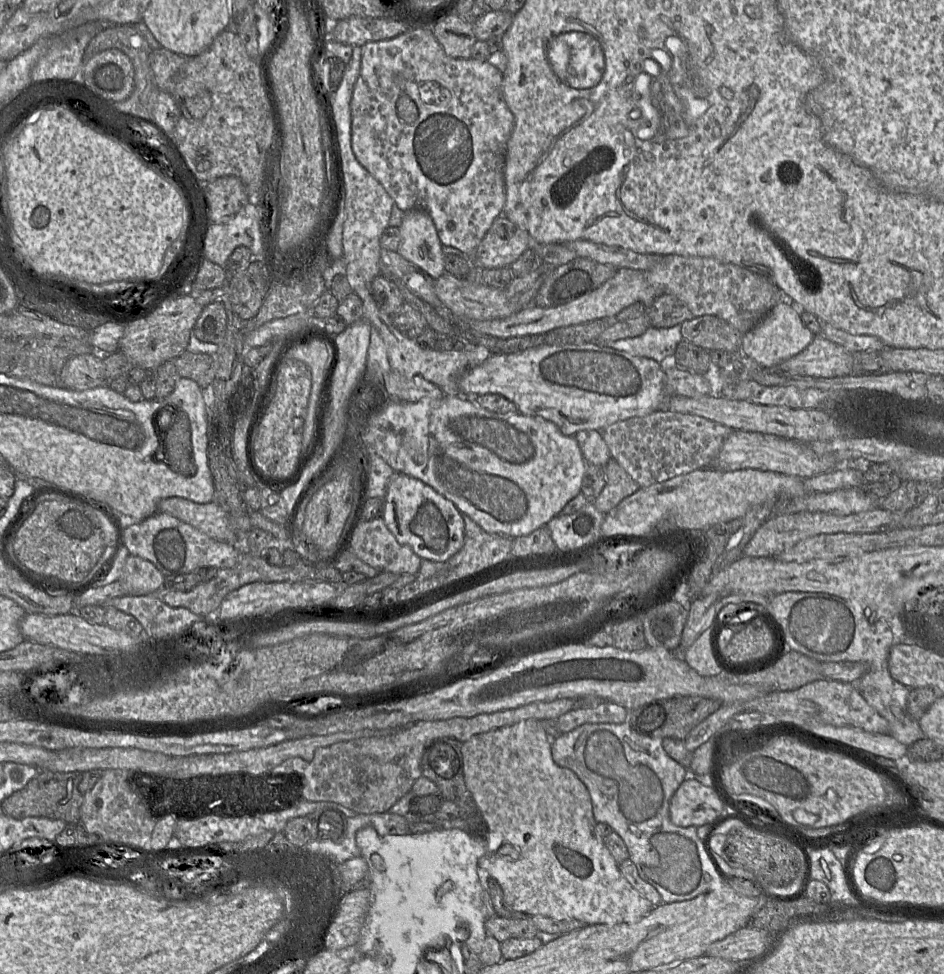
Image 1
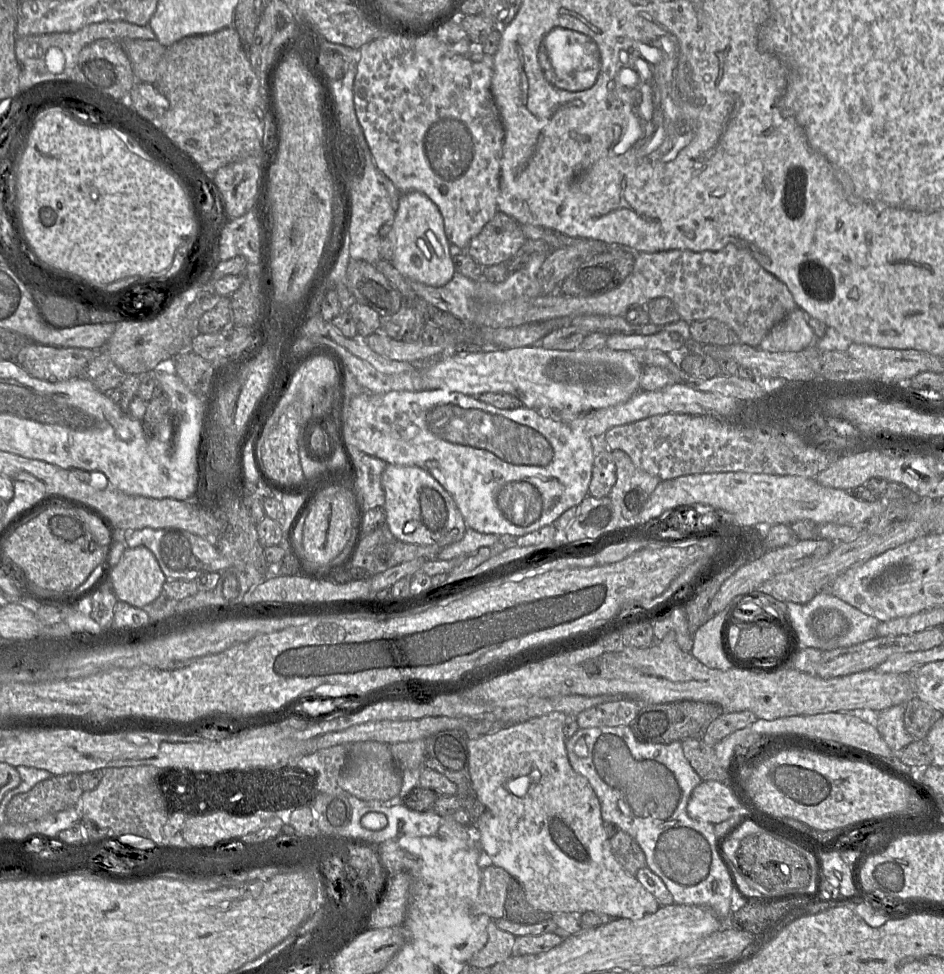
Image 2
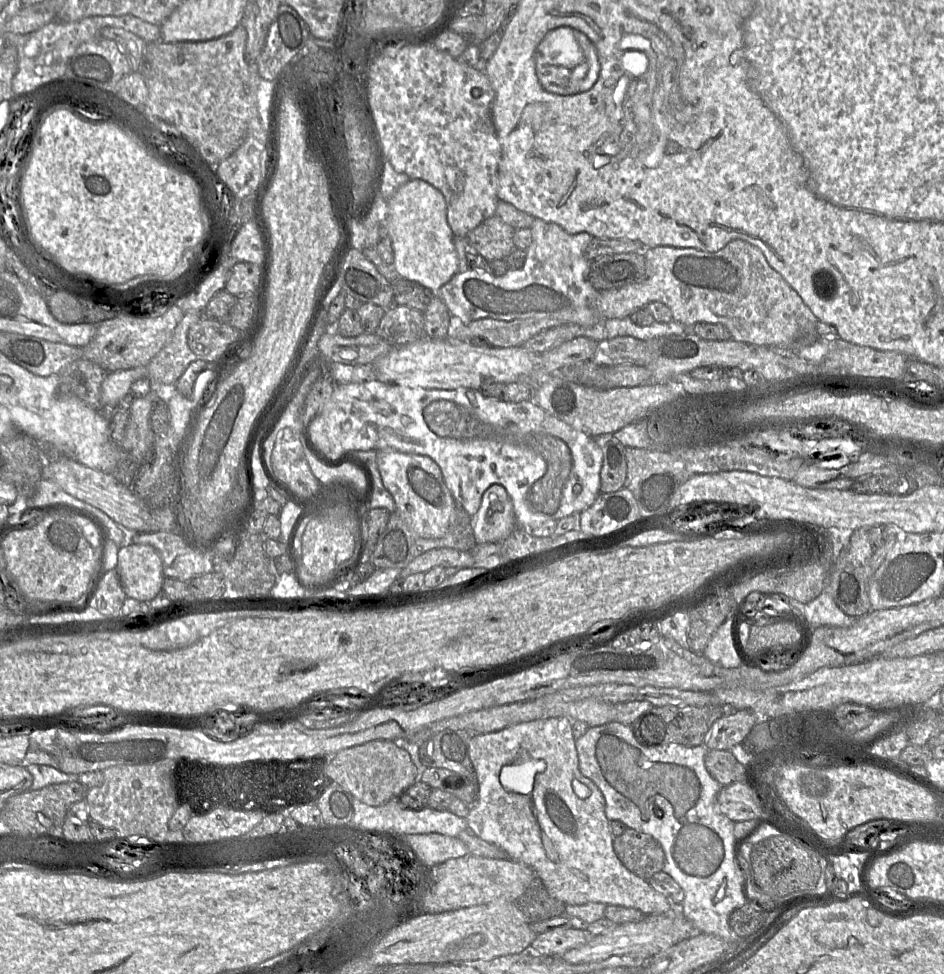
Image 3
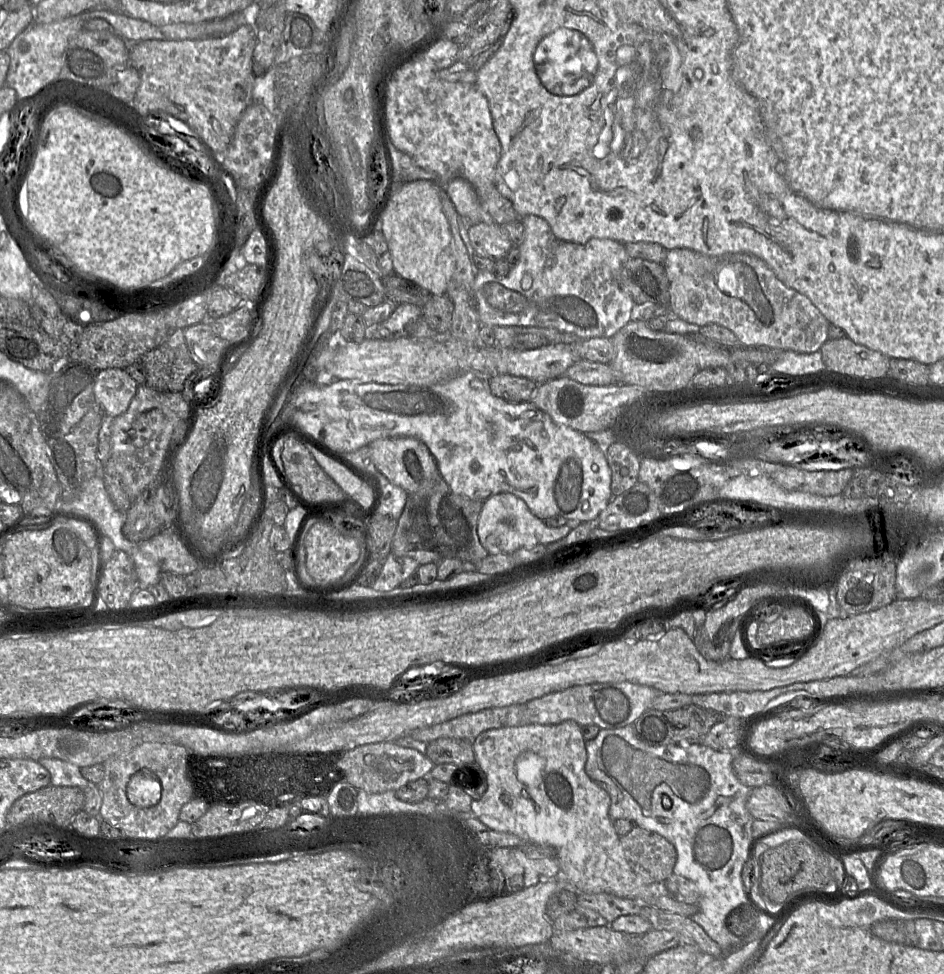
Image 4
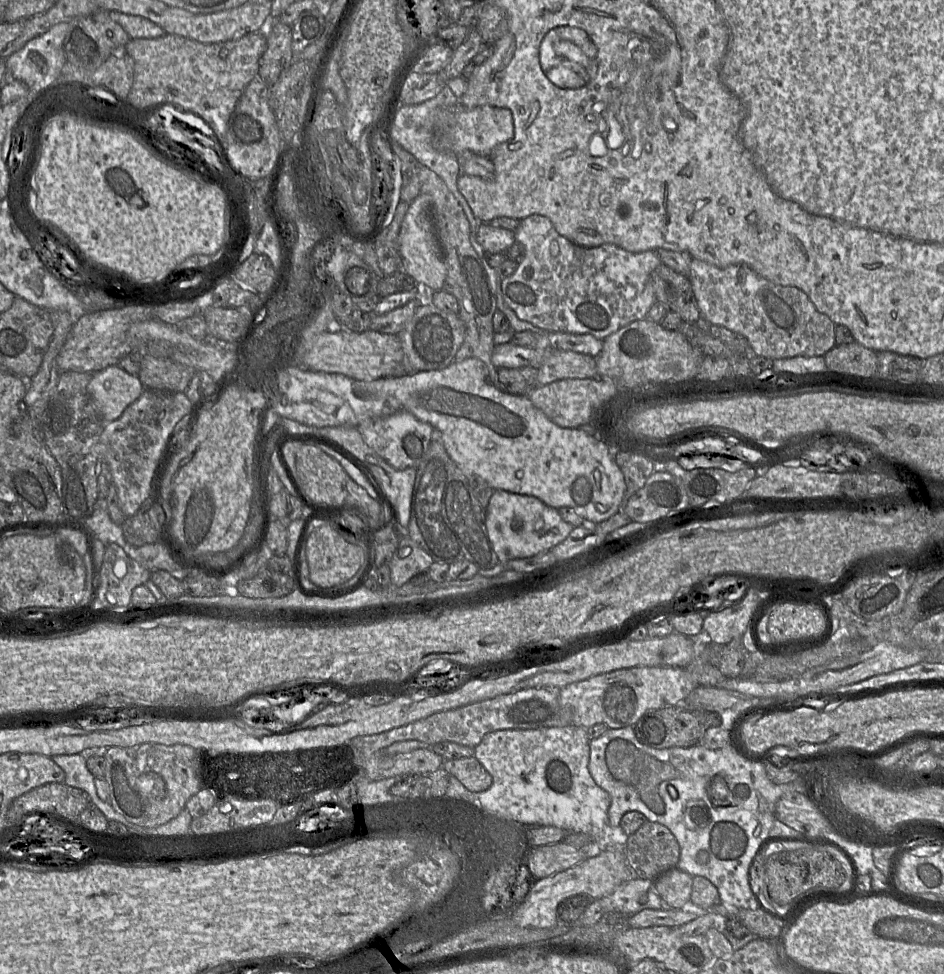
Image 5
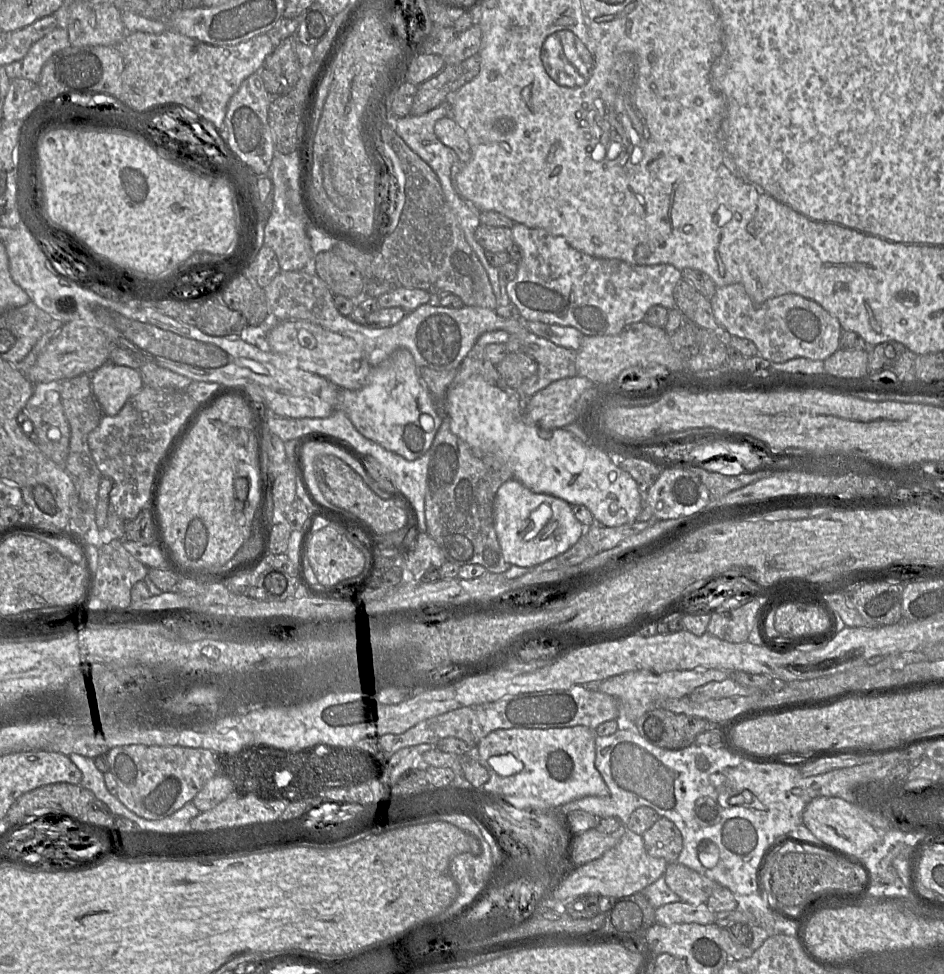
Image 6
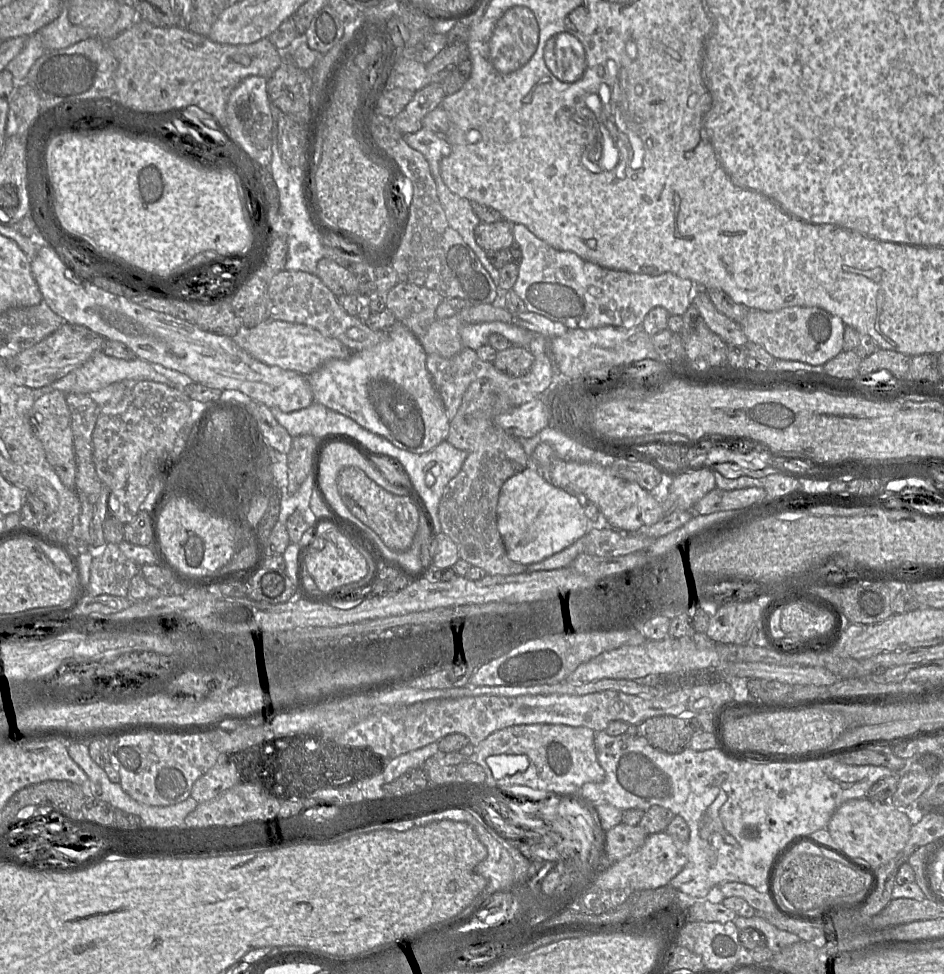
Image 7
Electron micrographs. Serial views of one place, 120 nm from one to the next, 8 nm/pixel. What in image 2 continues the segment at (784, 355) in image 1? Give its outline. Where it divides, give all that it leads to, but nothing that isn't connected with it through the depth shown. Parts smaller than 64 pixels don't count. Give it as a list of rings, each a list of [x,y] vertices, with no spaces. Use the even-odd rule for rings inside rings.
[[[800,307],[791,311],[762,339],[759,348],[769,352],[798,352],[815,342],[815,333]]]

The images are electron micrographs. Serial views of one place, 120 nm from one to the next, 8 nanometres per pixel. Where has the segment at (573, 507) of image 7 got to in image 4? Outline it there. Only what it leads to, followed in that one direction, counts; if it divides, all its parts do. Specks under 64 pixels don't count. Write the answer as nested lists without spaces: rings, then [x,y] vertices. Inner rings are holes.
[[[509,492],[498,493],[486,499],[477,522],[478,537],[489,554],[512,554],[521,547],[549,544],[566,537],[570,531],[569,524],[557,528],[546,526],[521,498]]]

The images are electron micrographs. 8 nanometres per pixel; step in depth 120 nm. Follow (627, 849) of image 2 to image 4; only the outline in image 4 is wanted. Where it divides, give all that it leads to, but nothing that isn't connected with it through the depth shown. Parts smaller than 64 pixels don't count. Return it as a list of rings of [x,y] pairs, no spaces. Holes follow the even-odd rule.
[[[634,826],[620,842],[629,866],[645,883],[662,884],[673,874],[677,853],[661,835]]]

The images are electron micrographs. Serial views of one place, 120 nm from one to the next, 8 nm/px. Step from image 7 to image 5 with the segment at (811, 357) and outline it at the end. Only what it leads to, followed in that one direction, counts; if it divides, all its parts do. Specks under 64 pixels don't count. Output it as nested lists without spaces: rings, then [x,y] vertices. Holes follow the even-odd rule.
[[[692,258],[687,277],[701,316],[710,324],[723,326],[744,336],[756,356],[772,360],[795,356],[824,356],[836,346],[835,323],[820,313],[808,296],[796,287],[773,283],[748,266],[719,267],[699,258]]]

